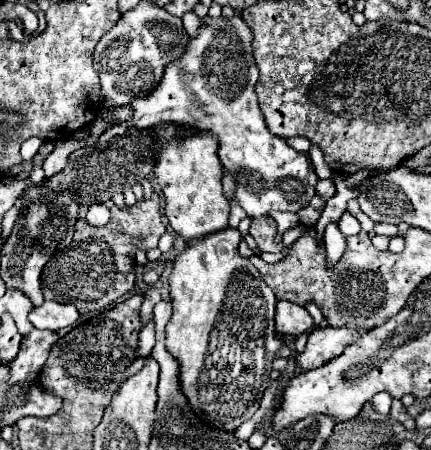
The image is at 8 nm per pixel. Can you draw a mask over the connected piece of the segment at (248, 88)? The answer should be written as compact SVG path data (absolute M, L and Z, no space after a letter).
M206 16L206 22L208 26L204 26L204 20L202 20L198 38L188 42L188 52L180 60L168 64L168 68L164 70L164 80L160 82L160 88L156 88L152 96L144 96L144 100L136 100L130 104L134 108L132 126L156 128L164 124L180 124L180 126L196 126L198 130L214 132L220 140L220 150L218 150L220 162L236 182L236 194L232 200L238 206L242 206L250 218L260 218L274 210L298 212L316 194L318 176L306 152L296 152L284 140L272 136L264 124L264 116L258 108L258 100L254 92L254 84L258 82L258 68L252 58L250 28L240 16L234 16L232 20L224 20L224 18L214 20Z

